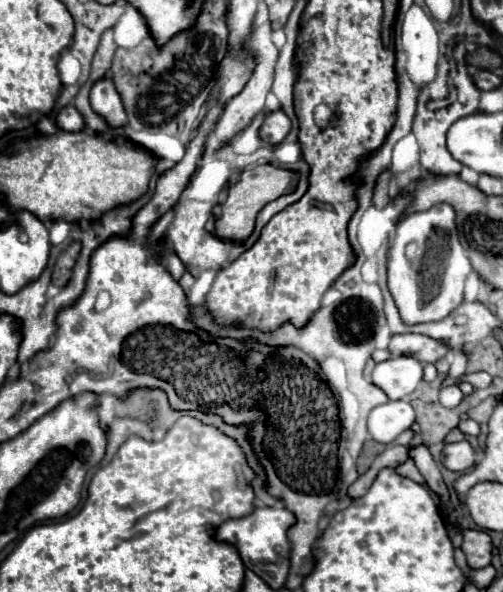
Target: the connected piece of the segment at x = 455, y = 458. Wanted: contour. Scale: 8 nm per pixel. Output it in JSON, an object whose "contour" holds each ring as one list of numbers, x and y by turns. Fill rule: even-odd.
{"contour":[[459,441,445,445,443,449,443,465,451,471,467,471,475,465,475,451,469,441]]}

